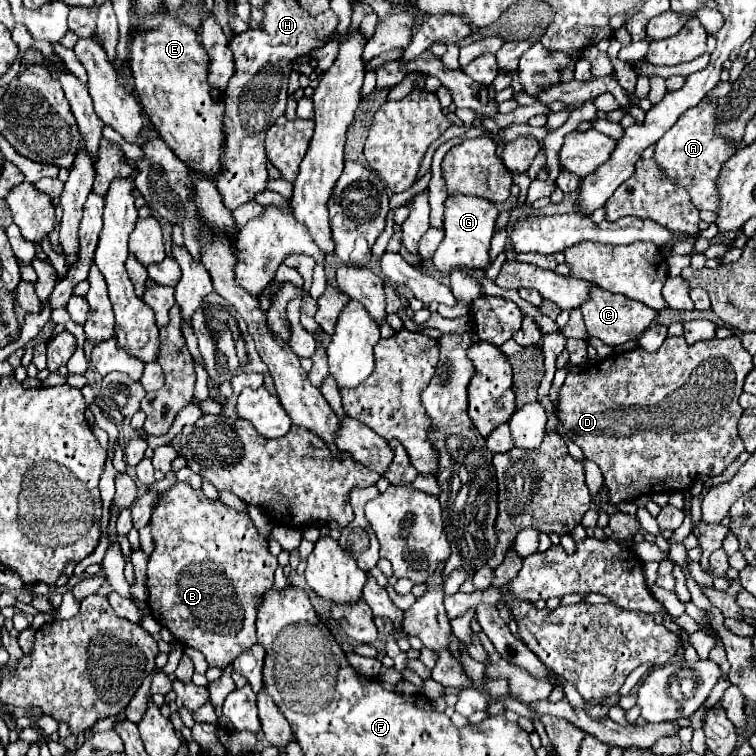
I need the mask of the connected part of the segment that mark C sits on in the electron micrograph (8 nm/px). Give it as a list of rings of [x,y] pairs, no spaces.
[[[594,286],[590,292],[590,300],[580,306],[584,322],[586,322],[586,332],[590,338],[598,338],[608,346],[618,346],[628,340],[640,338],[642,332],[652,324],[656,310],[644,306],[642,302],[636,302],[624,294],[614,294],[604,288]]]

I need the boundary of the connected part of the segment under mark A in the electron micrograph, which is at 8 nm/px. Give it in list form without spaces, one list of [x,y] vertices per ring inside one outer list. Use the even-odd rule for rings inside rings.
[[[704,100],[704,104],[690,108],[656,142],[654,148],[654,162],[662,170],[664,178],[674,180],[676,186],[684,188],[698,210],[712,210],[712,212],[718,212],[720,208],[720,192],[716,188],[716,176],[720,174],[724,162],[730,160],[738,150],[734,140],[718,132],[720,122],[716,116],[716,108],[718,108],[718,100]]]

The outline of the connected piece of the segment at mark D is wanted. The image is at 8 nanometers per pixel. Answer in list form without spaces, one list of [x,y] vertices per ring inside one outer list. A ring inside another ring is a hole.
[[[666,336],[664,344],[656,350],[656,352],[648,352],[644,348],[636,348],[630,352],[620,352],[616,356],[608,356],[602,362],[590,364],[588,370],[582,370],[580,374],[568,374],[560,392],[558,392],[558,418],[564,426],[566,436],[578,444],[582,448],[582,452],[586,454],[588,460],[596,462],[598,468],[604,474],[604,486],[608,488],[608,502],[610,504],[620,504],[626,500],[636,500],[638,496],[644,494],[652,494],[652,492],[684,492],[692,486],[692,482],[698,476],[720,476],[742,452],[744,452],[744,444],[738,438],[738,420],[742,416],[742,408],[738,404],[738,398],[742,394],[742,386],[744,386],[744,378],[748,376],[748,372],[754,368],[752,364],[752,356],[744,350],[742,342],[738,336],[730,336],[730,338],[712,338],[712,340],[704,340],[704,342],[696,342],[694,346],[688,346],[684,342],[684,336]]]

